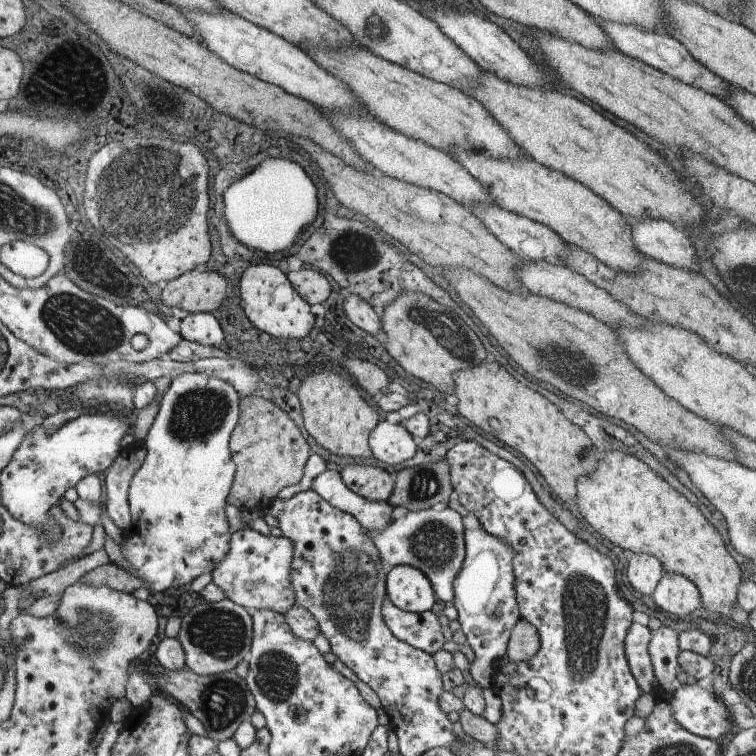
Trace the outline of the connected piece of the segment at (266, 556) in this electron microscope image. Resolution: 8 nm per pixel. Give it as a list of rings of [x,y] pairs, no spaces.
[[[242,529],[235,532],[228,542],[228,553],[212,574],[212,583],[220,588],[223,596],[243,606],[249,613],[256,610],[273,610],[283,615],[295,604],[295,592],[292,588],[291,573],[292,560],[294,559],[294,545],[284,536],[262,535],[253,529]]]

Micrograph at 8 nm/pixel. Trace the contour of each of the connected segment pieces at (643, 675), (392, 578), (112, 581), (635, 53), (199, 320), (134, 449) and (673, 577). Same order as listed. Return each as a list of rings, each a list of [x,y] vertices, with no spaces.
[[[637,623],[631,626],[626,638],[626,654],[631,672],[635,675],[640,688],[645,693],[652,693],[658,686],[655,678],[652,660],[648,654],[648,643],[652,638],[652,631],[646,625]]]
[[[399,565],[389,569],[386,588],[387,597],[409,613],[420,614],[440,606],[431,581],[414,566]]]
[[[113,562],[88,571],[80,579],[80,582],[90,584],[90,586],[106,586],[106,588],[112,588],[128,595],[143,584],[141,579],[137,579],[134,575],[116,566]]]
[[[600,18],[597,19],[598,24],[604,28],[606,36],[610,36],[610,38],[614,40],[614,46],[616,46],[618,51],[622,54],[640,60],[652,66],[652,68],[661,70],[663,73],[666,73],[676,80],[681,80],[690,86],[695,86],[721,99],[728,98],[728,96],[734,92],[734,89],[728,82],[725,82],[711,70],[708,70],[702,62],[690,54],[686,46],[678,42],[674,37],[656,34],[656,32],[644,30],[644,28],[634,26],[634,24],[622,24],[609,20],[602,20]]]
[[[189,313],[181,320],[180,334],[200,346],[219,347],[224,342],[222,328],[212,313]]]
[[[134,442],[120,450],[120,455],[104,472],[106,483],[106,512],[118,528],[130,529],[128,490],[134,474],[147,456],[146,446]]]
[[[664,572],[651,596],[652,600],[656,600],[656,606],[674,616],[686,616],[701,607],[700,592],[696,584],[672,572]]]

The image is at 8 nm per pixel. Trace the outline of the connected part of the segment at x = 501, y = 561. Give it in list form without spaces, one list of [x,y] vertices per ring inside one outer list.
[[[483,527],[468,529],[466,540],[467,560],[464,560],[463,570],[454,582],[453,605],[457,610],[464,641],[475,652],[470,675],[480,688],[495,688],[492,685],[495,670],[491,663],[504,658],[512,629],[522,618],[515,592],[515,551]]]

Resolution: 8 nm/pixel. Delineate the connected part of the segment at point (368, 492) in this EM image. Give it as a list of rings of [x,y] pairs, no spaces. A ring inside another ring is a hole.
[[[370,464],[340,466],[344,484],[360,496],[376,501],[387,501],[395,484],[394,476],[381,467]]]

